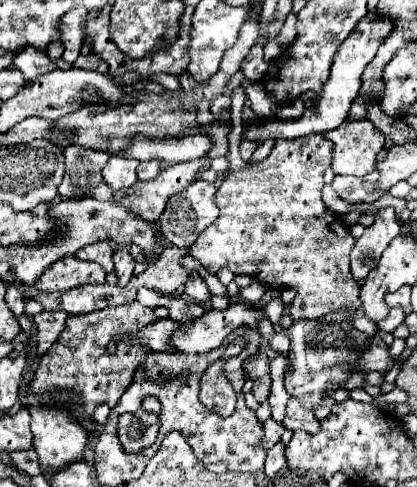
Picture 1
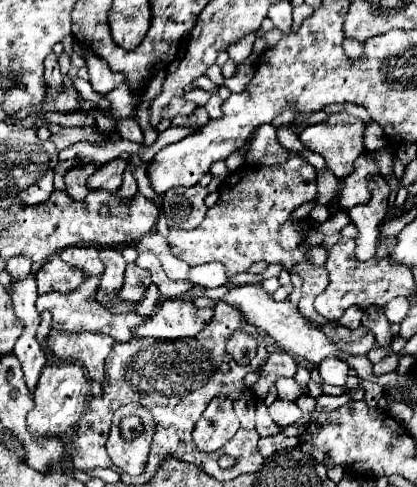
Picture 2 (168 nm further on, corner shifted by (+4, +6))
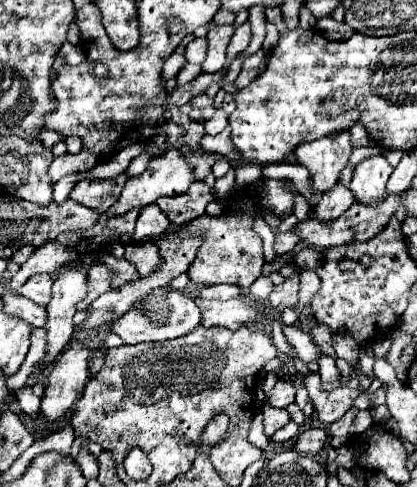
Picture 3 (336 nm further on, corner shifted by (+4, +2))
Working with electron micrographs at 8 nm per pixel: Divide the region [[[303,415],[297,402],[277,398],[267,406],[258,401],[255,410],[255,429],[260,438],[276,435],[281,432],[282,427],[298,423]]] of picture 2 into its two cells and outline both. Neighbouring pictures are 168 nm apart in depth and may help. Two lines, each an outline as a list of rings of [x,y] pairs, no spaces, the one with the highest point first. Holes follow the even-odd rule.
[[[279,398],[268,406],[268,413],[274,423],[280,425],[280,427],[294,425],[304,415],[297,402],[285,401]]]
[[[258,401],[255,410],[255,429],[260,434],[260,438],[276,435],[281,432],[282,427],[274,423],[268,413],[268,406],[262,401]]]

